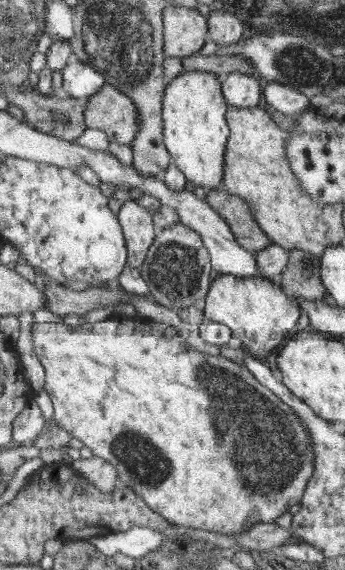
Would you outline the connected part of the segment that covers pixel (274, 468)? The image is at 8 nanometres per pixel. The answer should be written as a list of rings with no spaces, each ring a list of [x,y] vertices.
[[[114,316],[102,322],[85,322],[75,328],[64,323],[32,324],[33,352],[45,370],[44,390],[53,408],[57,425],[80,440],[95,457],[111,462],[119,472],[120,481],[132,487],[152,510],[161,514],[168,522],[186,529],[207,530],[238,534],[258,523],[276,523],[280,515],[288,514],[292,506],[301,504],[308,483],[315,473],[315,450],[311,436],[296,410],[264,387],[245,365],[238,365],[222,355],[203,354],[186,344],[178,334],[178,328],[164,322],[140,322]]]

